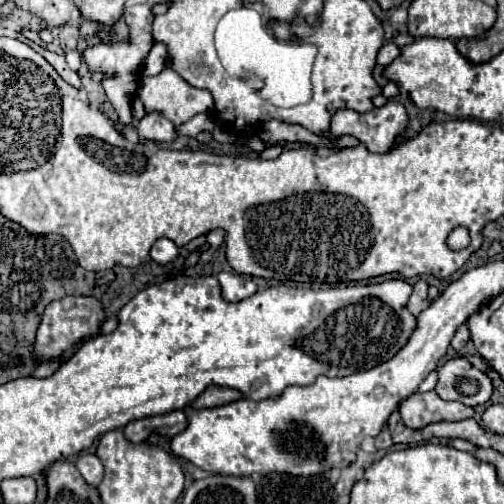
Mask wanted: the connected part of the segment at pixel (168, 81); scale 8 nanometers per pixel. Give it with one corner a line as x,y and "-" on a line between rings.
166,67
166,69
158,73
158,75
142,77
136,96
144,103
144,109
146,109
148,113
158,111
158,113
162,113
166,119
174,121
174,125
182,125
182,123
190,121
194,115
198,115
198,113
212,113
212,111
214,111
212,93
210,93
208,89
196,89
196,87
188,85
188,83
186,83
178,73
174,73
174,69
170,67

